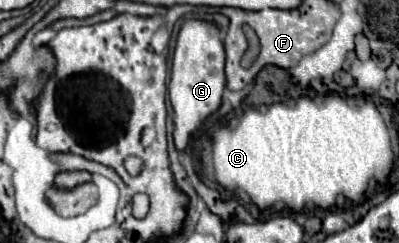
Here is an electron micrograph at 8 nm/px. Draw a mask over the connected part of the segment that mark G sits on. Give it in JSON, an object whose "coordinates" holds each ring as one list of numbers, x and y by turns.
{"coordinates":[[184,21,172,61,172,77,168,85,168,97,174,109,174,145,178,151,188,147,194,131,222,105,222,93,226,87,224,77,224,45,220,41,220,29,206,21]]}

